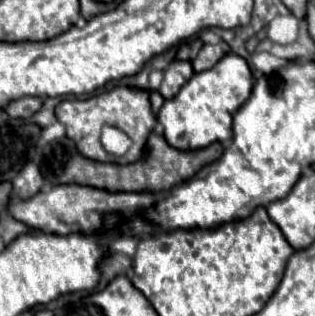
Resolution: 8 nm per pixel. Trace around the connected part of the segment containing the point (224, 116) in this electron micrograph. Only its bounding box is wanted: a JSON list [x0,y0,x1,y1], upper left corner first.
[157,53,253,151]

